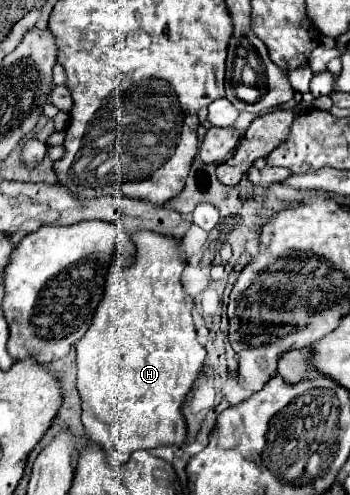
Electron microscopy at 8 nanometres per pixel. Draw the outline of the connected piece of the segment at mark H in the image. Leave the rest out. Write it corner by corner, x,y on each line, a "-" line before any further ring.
137,231
137,233
133,233
131,239
137,245
137,263
131,265
131,267
123,267
119,263
111,267
111,275
107,279
107,289
105,289
105,295
103,295
103,301
97,307
97,313
93,317
91,327
87,329
87,335
77,343
77,391
79,391
79,397
81,397
81,409
83,409
81,421
83,421
83,427
87,431
89,441
103,449
103,453
107,455
107,463
111,463
111,465
127,463
131,453
139,451
139,449
151,451
155,447
165,447
165,445
181,447
185,443
185,439
187,439
187,423
185,423
181,407
183,407
185,397
191,393
193,383
197,381
199,373
203,371
203,363
205,363
205,349
197,341
195,323
193,323
193,315
191,315
195,303
185,293
185,289
181,285
181,271
183,271
185,263
181,259
181,253
179,253
179,247
177,247
175,239
169,239
169,237
151,233
151,231

